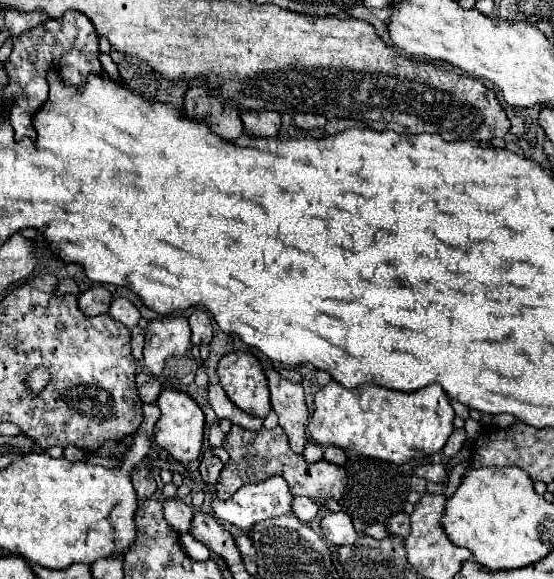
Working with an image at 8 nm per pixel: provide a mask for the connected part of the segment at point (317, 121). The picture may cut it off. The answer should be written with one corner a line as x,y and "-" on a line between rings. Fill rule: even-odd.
297,114
295,116
295,124
299,128
305,128
305,130
309,130
309,128
323,128
325,122
327,122
325,116
315,116
315,114

